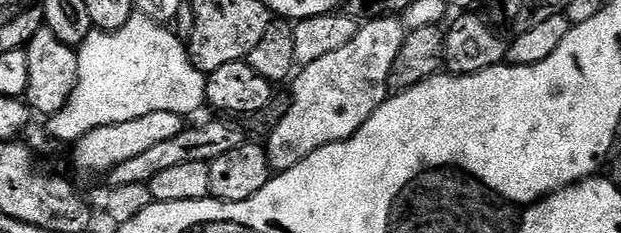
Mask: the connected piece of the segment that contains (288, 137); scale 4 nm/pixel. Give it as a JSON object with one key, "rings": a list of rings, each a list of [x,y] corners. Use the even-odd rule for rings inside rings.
{"rings":[[[401,18],[373,19],[371,23],[359,26],[356,37],[352,37],[344,49],[336,49],[336,53],[328,53],[328,57],[320,57],[320,61],[312,61],[312,65],[297,72],[293,80],[291,107],[264,143],[268,161],[275,172],[292,169],[316,149],[329,143],[338,143],[342,139],[350,139],[362,128],[364,121],[368,121],[368,117],[372,117],[374,110],[388,97],[392,61],[396,61],[396,53],[400,53],[406,32],[407,28],[403,27]]]}

